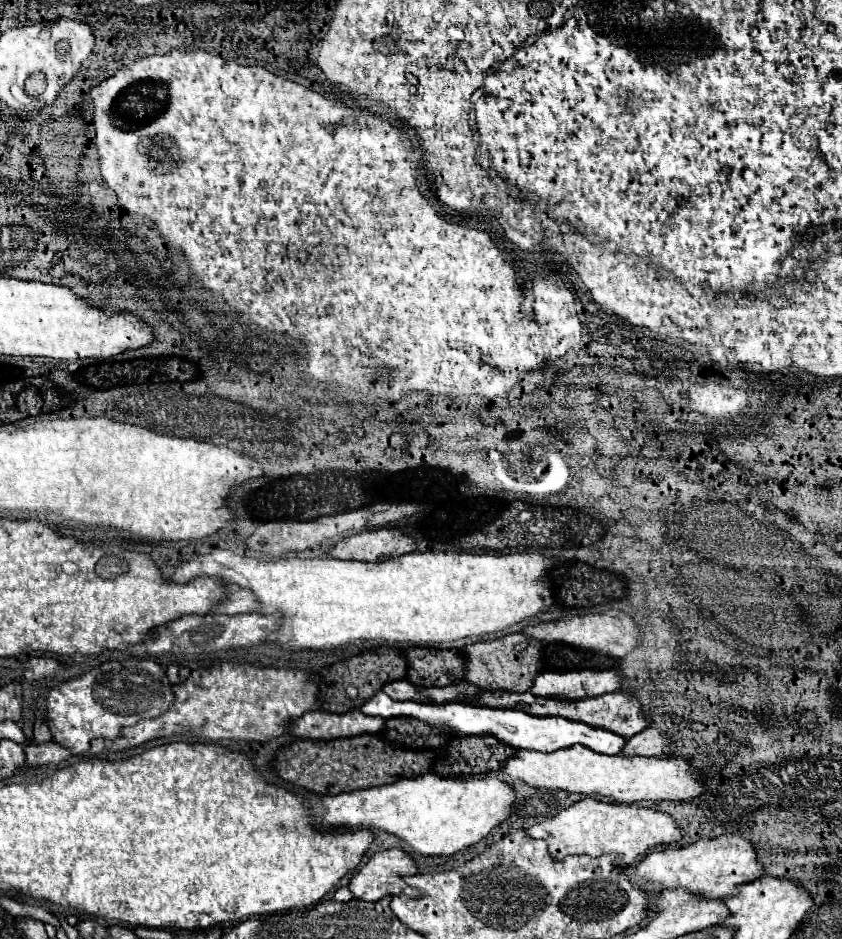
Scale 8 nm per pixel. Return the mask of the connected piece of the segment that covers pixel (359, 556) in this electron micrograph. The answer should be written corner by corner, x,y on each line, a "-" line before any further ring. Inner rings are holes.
368,530
354,534
338,542
330,554
340,560
364,560
364,562
382,562
386,558
408,554
416,550
416,542
402,534
400,530

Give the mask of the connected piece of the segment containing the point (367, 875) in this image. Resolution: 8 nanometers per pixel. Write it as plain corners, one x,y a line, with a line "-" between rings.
382,850
376,852
360,870
356,876
352,876
348,888
352,894
360,900
380,900
384,896
418,896
416,888
410,888
404,878
414,876
418,872
418,866
414,858
400,850

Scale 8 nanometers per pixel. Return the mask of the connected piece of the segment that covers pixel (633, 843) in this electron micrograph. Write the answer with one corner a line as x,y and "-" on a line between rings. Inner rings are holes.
584,798
572,804
568,810
562,810
558,816
532,826
528,830
528,836
546,840
548,850
556,860
562,860
568,854
602,856
616,852
620,854
620,866
634,866
654,846
678,842
684,836
684,832
676,826
670,814
634,804
614,804
614,802
600,802
596,798

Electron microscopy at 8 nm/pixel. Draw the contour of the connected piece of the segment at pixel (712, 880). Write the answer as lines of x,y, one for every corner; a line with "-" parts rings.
726,834
718,838
702,838
684,848
670,848
662,852
648,854
636,868
640,880
648,880
660,884
664,888
688,888
692,894
700,894
706,898
726,898
734,896
740,884
762,878
762,864
758,862
756,850
752,842
742,836

